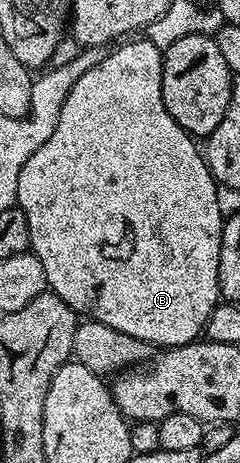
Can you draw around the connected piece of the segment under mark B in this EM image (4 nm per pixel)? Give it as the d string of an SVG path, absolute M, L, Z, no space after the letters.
M144 37L138 39L135 43L123 42L123 47L115 46L108 57L104 57L104 61L100 61L100 65L92 65L92 69L88 69L88 73L84 73L84 77L80 77L80 81L76 81L76 85L72 85L72 93L68 93L68 101L64 101L64 109L60 109L60 121L56 121L56 129L52 133L52 137L48 137L48 141L44 141L44 145L40 145L40 149L36 149L36 153L32 153L32 157L28 157L28 161L24 165L24 169L20 169L20 181L18 182L18 202L17 206L24 213L24 217L28 217L28 233L30 234L29 250L40 261L40 265L44 265L44 273L46 274L46 285L49 290L58 295L70 306L79 316L89 316L93 322L103 323L112 329L116 329L120 333L128 333L128 337L136 337L140 341L153 345L158 349L169 349L179 347L185 343L195 342L205 332L206 322L209 321L211 313L220 302L218 293L218 254L220 253L220 241L222 240L222 225L224 222L224 210L218 204L219 184L214 182L212 173L206 164L205 154L200 150L195 140L180 125L176 125L174 118L168 113L168 109L162 100L162 57L163 48L152 45Z

